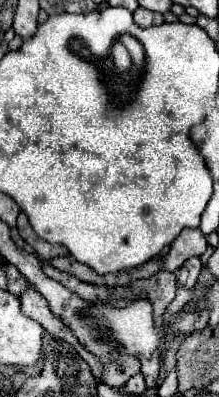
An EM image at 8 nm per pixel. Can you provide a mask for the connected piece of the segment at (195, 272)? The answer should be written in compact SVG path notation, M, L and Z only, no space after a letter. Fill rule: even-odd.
M189 258L189 260L185 262L185 268L189 270L189 280L187 280L187 286L191 288L191 286L197 282L197 276L199 276L199 272L201 272L203 264L201 264L201 260L199 260L199 258Z

